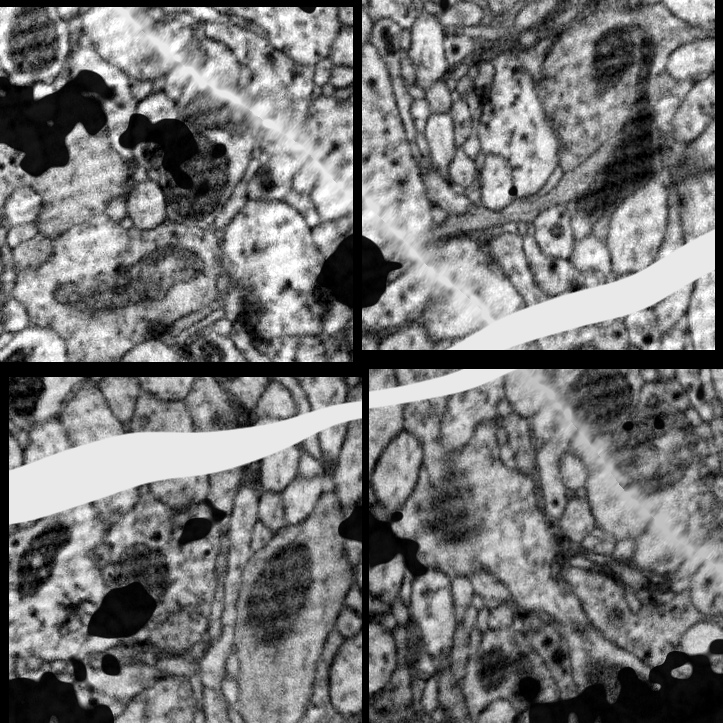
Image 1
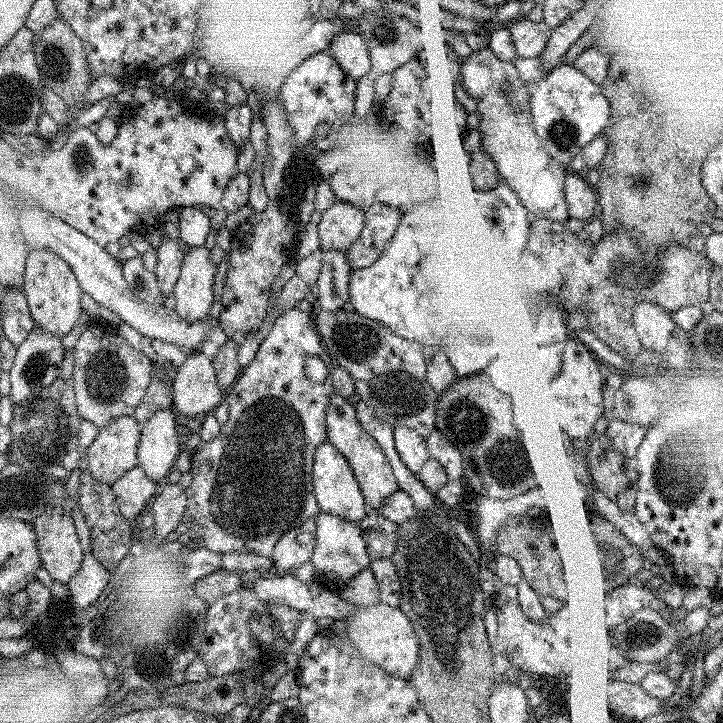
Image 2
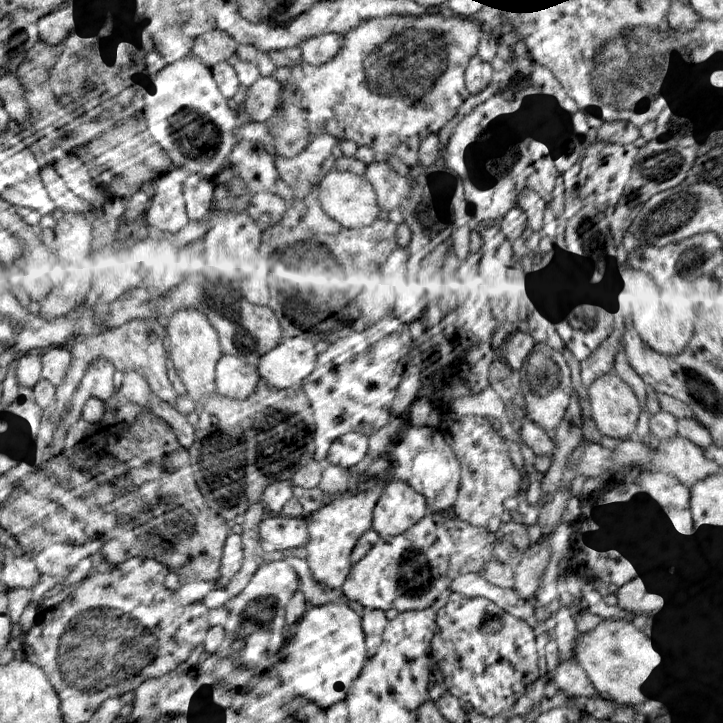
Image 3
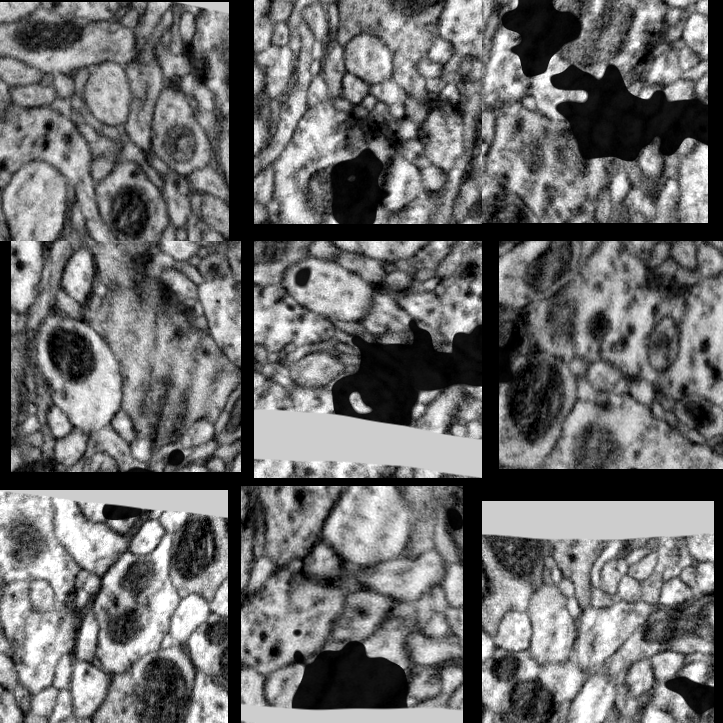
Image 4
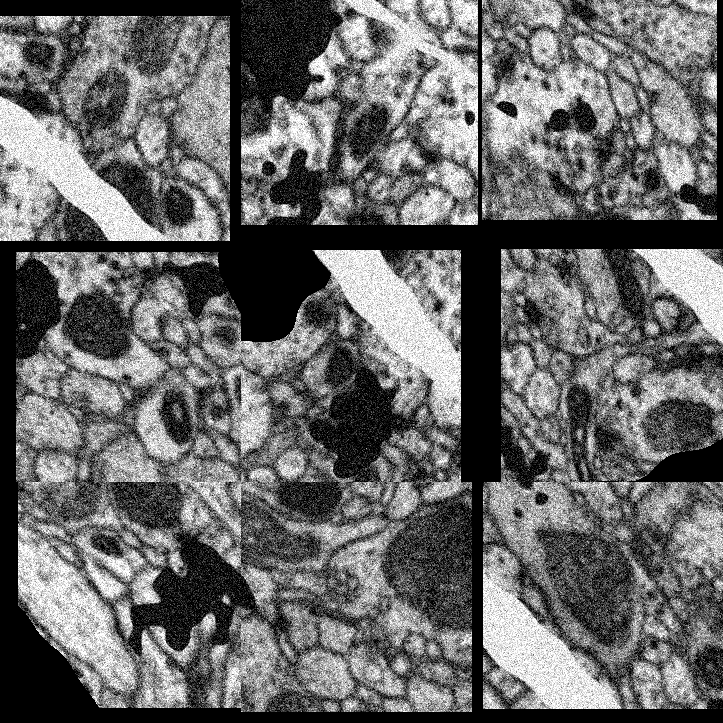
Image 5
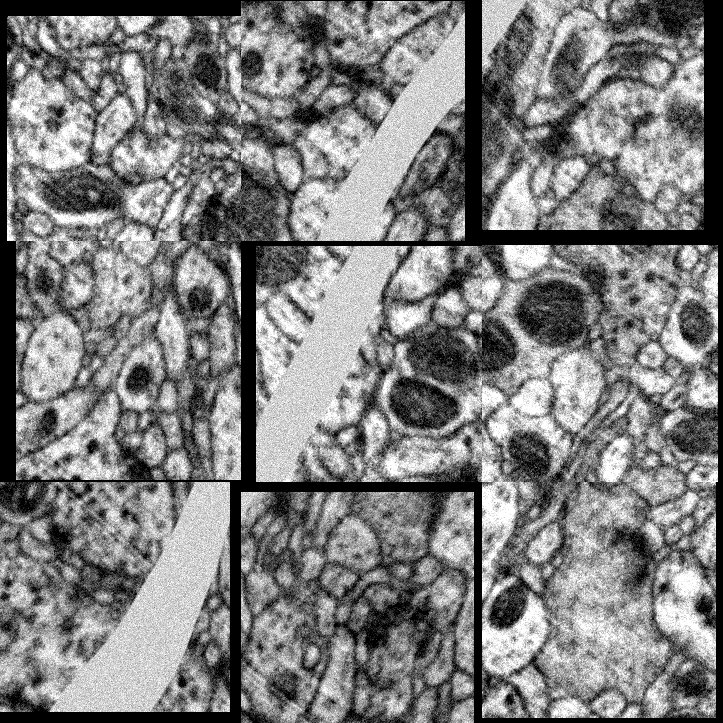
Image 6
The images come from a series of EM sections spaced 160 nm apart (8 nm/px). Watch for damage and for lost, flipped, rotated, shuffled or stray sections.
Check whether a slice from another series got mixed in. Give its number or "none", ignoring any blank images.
none

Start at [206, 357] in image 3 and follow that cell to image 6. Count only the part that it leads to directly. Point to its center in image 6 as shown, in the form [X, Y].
[576, 376]

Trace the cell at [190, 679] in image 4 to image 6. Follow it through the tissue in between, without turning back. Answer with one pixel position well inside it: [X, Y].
[403, 513]

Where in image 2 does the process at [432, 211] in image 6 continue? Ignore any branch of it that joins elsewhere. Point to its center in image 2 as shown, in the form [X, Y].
[381, 537]

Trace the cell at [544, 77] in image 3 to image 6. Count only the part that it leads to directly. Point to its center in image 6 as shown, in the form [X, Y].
[127, 527]

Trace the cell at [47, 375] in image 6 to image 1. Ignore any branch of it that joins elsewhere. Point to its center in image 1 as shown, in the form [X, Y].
[636, 231]

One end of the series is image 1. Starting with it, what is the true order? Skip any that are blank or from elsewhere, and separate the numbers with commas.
1, 5, 2, 6, 4, 3

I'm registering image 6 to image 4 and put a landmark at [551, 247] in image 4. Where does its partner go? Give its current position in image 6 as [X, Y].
[28, 420]

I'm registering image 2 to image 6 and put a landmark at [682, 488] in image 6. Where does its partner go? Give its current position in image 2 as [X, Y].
[708, 271]

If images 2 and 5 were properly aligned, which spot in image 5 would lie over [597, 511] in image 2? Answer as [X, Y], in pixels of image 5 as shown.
[718, 549]

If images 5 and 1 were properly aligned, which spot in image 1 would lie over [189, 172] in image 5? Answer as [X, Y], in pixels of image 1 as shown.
[138, 159]

